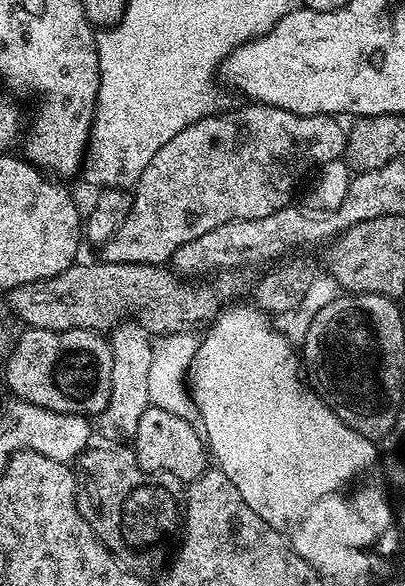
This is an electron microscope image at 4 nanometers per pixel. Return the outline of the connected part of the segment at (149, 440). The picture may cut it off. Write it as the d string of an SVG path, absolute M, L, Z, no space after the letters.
M149 405L139 420L137 433L132 435L131 446L137 456L137 462L144 470L155 472L171 472L171 476L179 476L181 481L188 484L200 474L205 473L206 439L201 439L199 431L188 418L177 416L155 405Z

